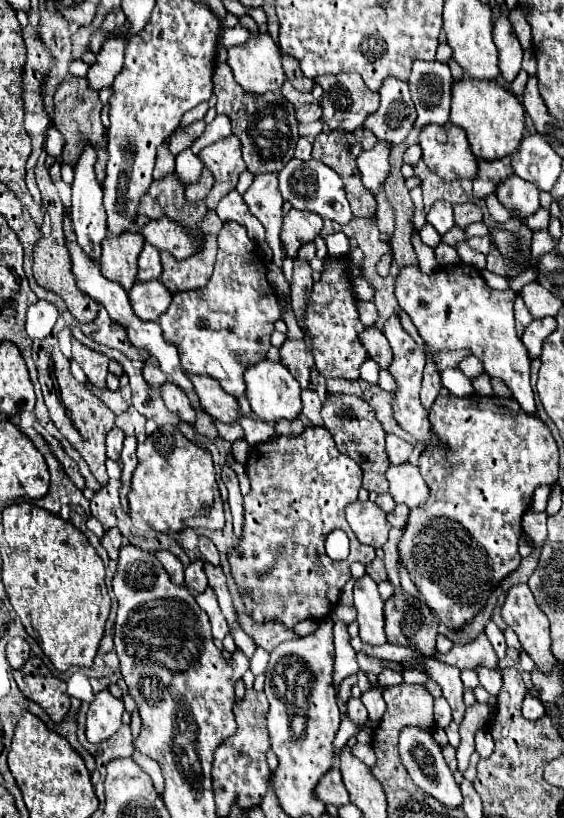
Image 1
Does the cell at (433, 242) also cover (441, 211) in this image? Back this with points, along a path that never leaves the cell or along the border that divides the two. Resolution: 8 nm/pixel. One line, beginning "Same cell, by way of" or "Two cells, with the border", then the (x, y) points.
Two cells, with the border (427, 223), (432, 224), (432, 226), (436, 228), (436, 232), (442, 235)

